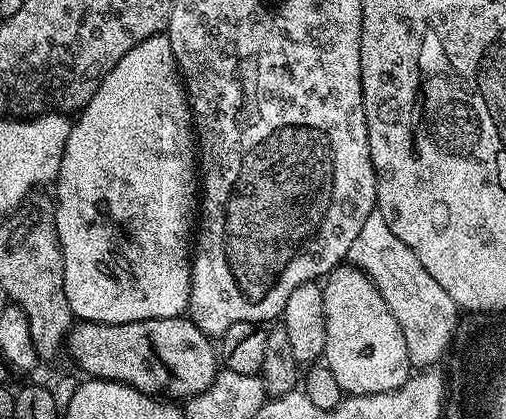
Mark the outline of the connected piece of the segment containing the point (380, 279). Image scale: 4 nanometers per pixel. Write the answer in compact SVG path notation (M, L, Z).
M374 210L370 217L366 217L366 225L362 225L358 237L354 237L354 245L350 245L347 262L367 273L382 293L390 313L394 313L394 321L402 325L409 360L443 360L449 354L458 322L456 303L446 289L442 289L442 285L422 269L422 261L414 257L409 247L402 245L402 241L390 233L390 225L386 225L386 217L382 217L380 211Z

